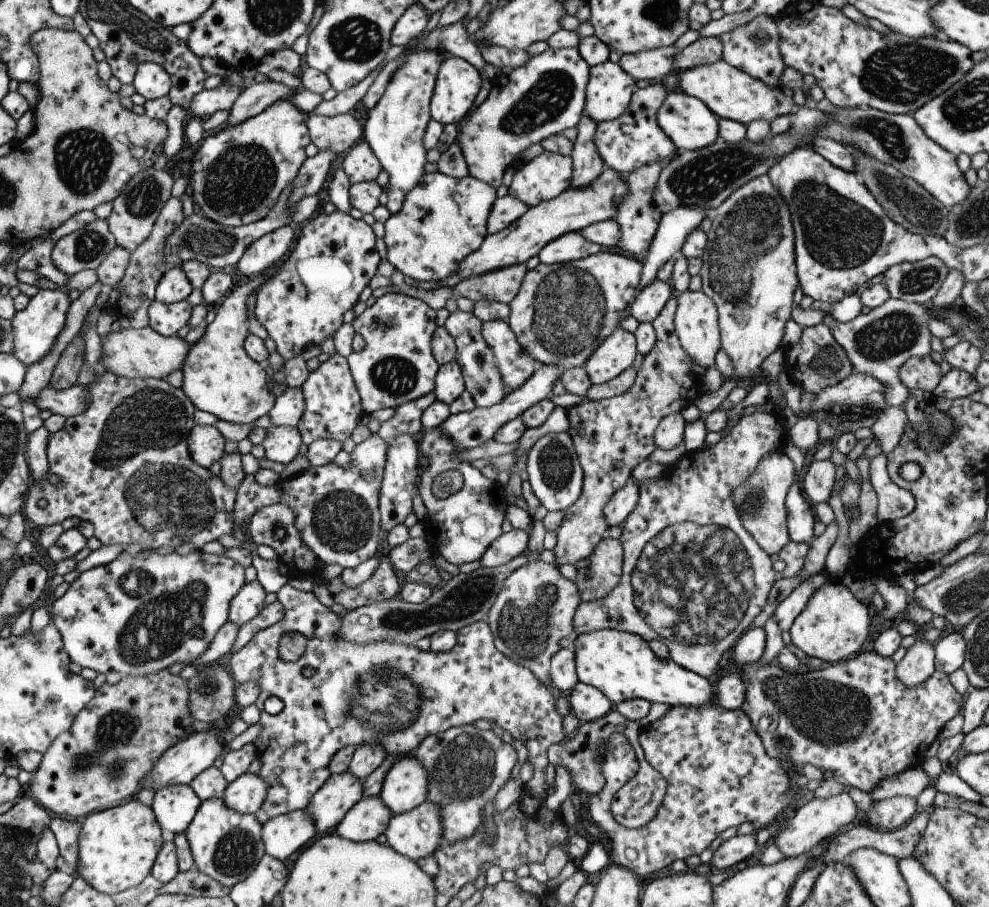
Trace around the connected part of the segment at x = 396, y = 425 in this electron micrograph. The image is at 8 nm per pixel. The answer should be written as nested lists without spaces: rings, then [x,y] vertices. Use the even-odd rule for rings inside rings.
[[[431,392],[415,400],[400,404],[393,409],[393,416],[380,422],[376,433],[387,445],[399,435],[413,436],[413,434],[417,434],[422,426],[420,423],[421,412],[435,399],[436,396]]]

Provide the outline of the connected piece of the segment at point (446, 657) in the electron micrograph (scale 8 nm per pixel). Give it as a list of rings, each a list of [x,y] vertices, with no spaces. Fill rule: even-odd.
[[[287,583],[276,592],[276,600],[284,610],[279,622],[257,631],[239,650],[232,652],[228,662],[228,672],[236,685],[254,680],[260,688],[254,703],[262,730],[252,743],[260,762],[258,775],[267,785],[260,808],[265,810],[269,819],[305,809],[310,798],[330,775],[329,761],[341,747],[357,747],[363,742],[370,745],[377,743],[385,749],[385,755],[401,758],[412,754],[426,736],[443,732],[449,727],[471,725],[478,718],[495,722],[511,738],[522,742],[527,749],[526,760],[533,767],[532,777],[524,788],[533,796],[545,794],[548,787],[543,779],[548,763],[545,752],[552,744],[562,743],[567,738],[561,729],[562,718],[555,712],[551,689],[542,685],[529,669],[511,662],[495,648],[486,620],[460,628],[455,633],[456,641],[450,651],[421,652],[414,646],[401,643],[377,641],[359,644],[336,639],[337,615],[321,604],[313,593],[304,593]],[[283,632],[299,632],[307,640],[305,650],[294,662],[283,661],[277,655],[277,644]],[[305,666],[315,669],[309,679],[301,676]],[[269,696],[275,696],[283,703],[282,710],[275,715],[265,713],[261,707]]]

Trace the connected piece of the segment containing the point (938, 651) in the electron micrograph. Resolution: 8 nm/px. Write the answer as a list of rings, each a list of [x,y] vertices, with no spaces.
[[[959,631],[937,639],[932,644],[935,671],[948,675],[957,670],[965,658],[966,646],[967,643]]]

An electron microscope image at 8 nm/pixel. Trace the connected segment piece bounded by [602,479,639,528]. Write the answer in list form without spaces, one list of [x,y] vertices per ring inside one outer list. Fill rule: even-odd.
[[[627,480],[605,503],[602,515],[608,528],[610,526],[620,527],[627,515],[635,508],[639,496],[638,486],[639,484],[635,480]]]

